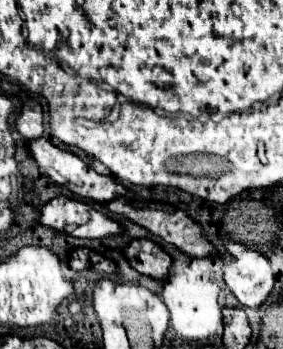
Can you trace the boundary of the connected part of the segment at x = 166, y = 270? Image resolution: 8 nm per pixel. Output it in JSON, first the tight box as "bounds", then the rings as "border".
{"bounds":[124,240,172,280],"border":[[[132,240],[126,246],[124,256],[140,274],[152,276],[156,280],[166,280],[170,274],[172,266],[170,254],[164,252],[162,246],[152,240]]]}

